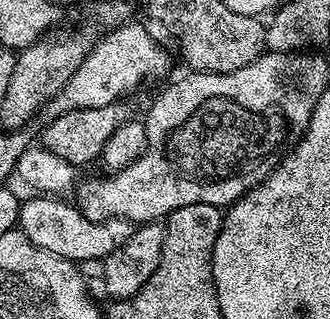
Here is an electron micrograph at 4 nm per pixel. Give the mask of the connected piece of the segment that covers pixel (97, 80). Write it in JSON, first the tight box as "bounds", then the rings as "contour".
{"bounds":[47,23,169,118],"contour":[[[126,23],[110,29],[94,44],[83,59],[79,71],[49,102],[47,113],[55,118],[72,109],[102,109],[122,100],[124,93],[140,87],[152,77],[161,77],[169,69],[169,53],[162,42],[155,40],[144,24]]]}

